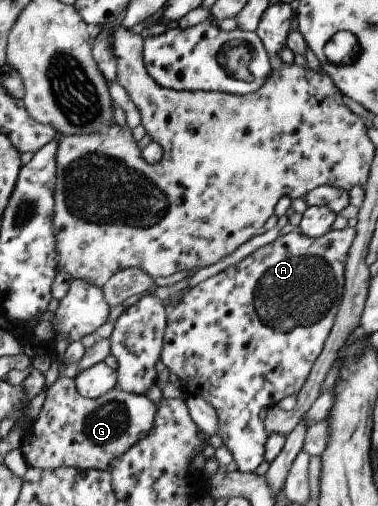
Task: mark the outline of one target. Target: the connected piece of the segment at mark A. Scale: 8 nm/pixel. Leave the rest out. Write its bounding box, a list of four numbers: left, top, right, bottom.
[159,226,355,473]

